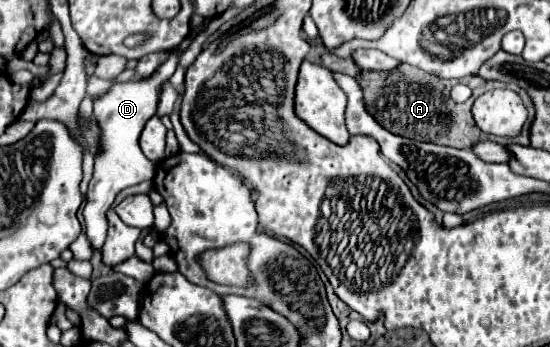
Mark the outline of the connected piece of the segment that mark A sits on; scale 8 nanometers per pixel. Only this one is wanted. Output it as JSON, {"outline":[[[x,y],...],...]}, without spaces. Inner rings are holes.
{"outline":[[[400,65],[400,69],[394,71],[362,71],[356,81],[362,85],[364,89],[364,99],[366,99],[366,109],[368,113],[388,131],[408,137],[408,139],[416,139],[416,141],[430,141],[436,145],[448,145],[448,147],[456,147],[456,149],[470,149],[474,143],[492,139],[498,141],[502,145],[512,145],[512,143],[520,143],[520,145],[530,145],[530,137],[528,137],[528,125],[524,127],[522,135],[518,137],[490,137],[488,133],[480,131],[478,125],[472,121],[472,103],[476,101],[476,97],[480,93],[486,93],[490,89],[496,87],[506,87],[512,89],[516,93],[522,95],[522,99],[526,101],[528,109],[532,111],[532,103],[528,93],[512,83],[496,83],[496,81],[486,81],[482,77],[466,77],[462,79],[462,83],[466,83],[468,87],[472,87],[472,97],[458,105],[450,99],[450,89],[460,83],[456,79],[440,79],[434,77],[430,73],[420,71],[418,67],[412,65]]]}

